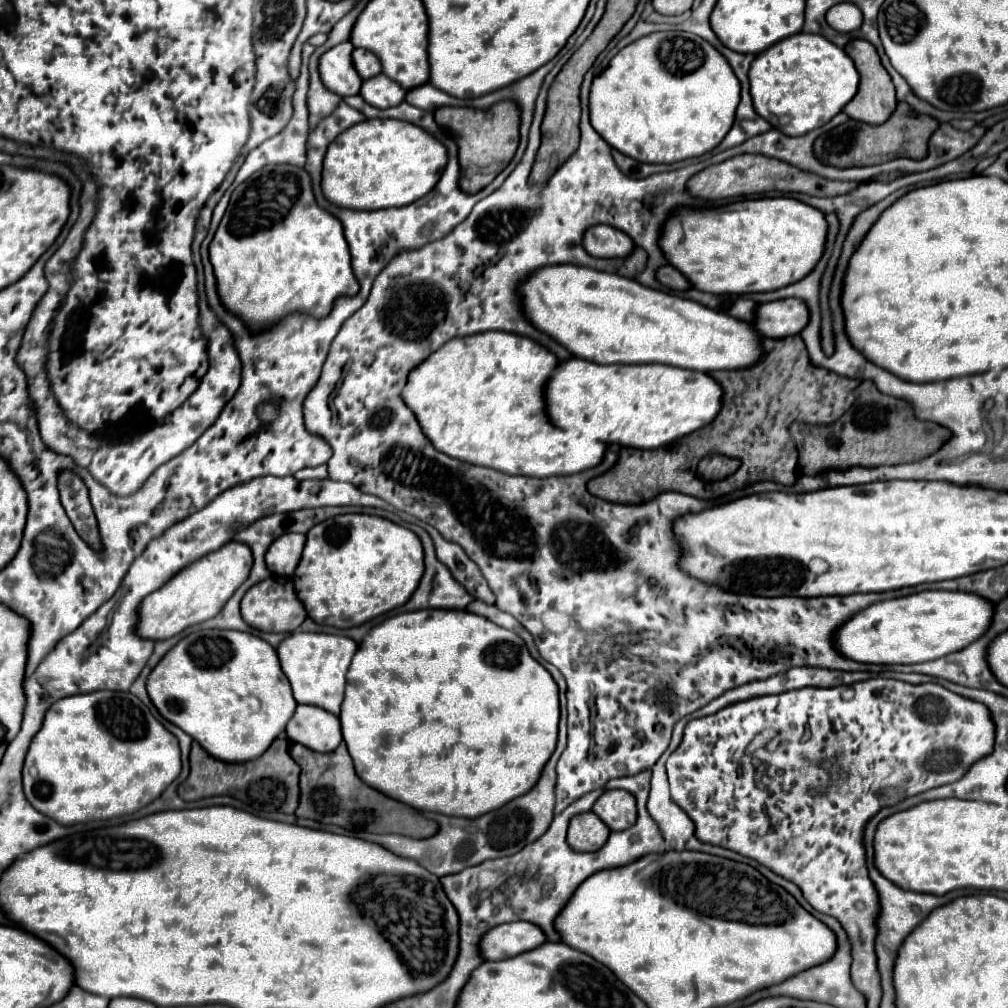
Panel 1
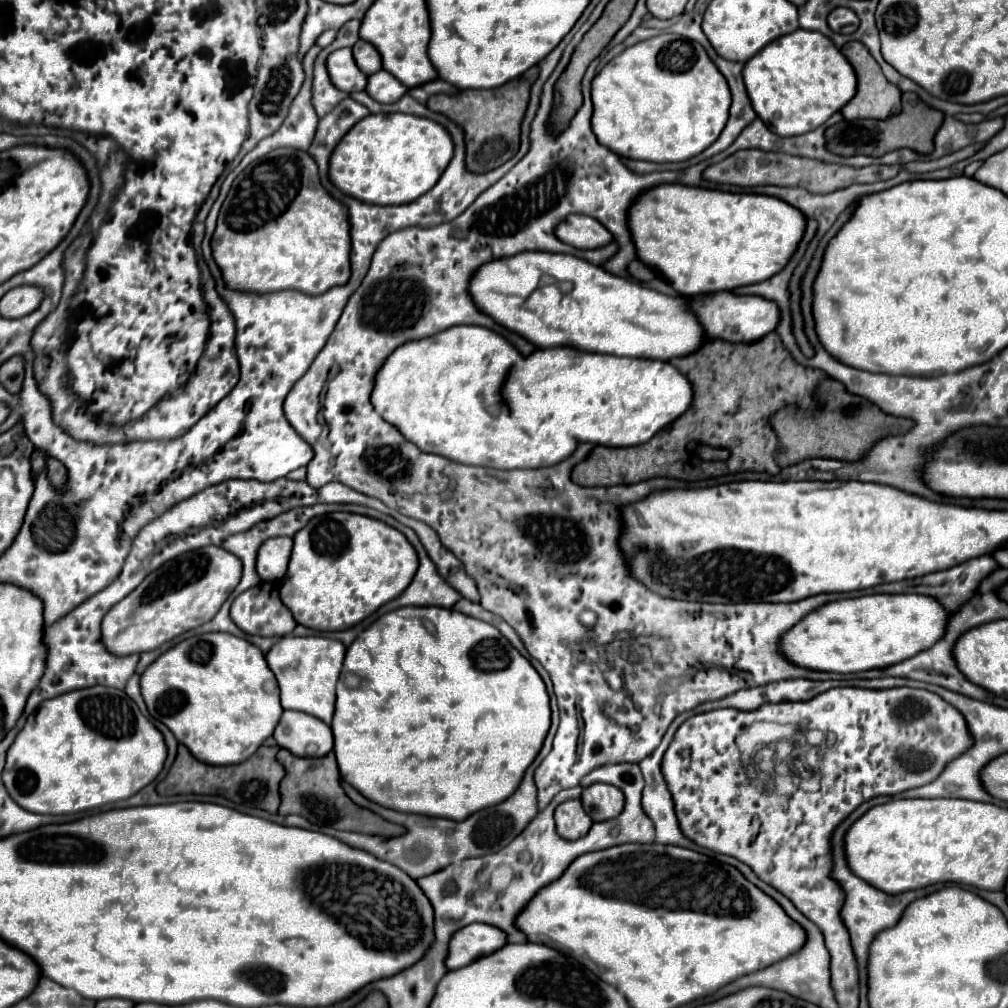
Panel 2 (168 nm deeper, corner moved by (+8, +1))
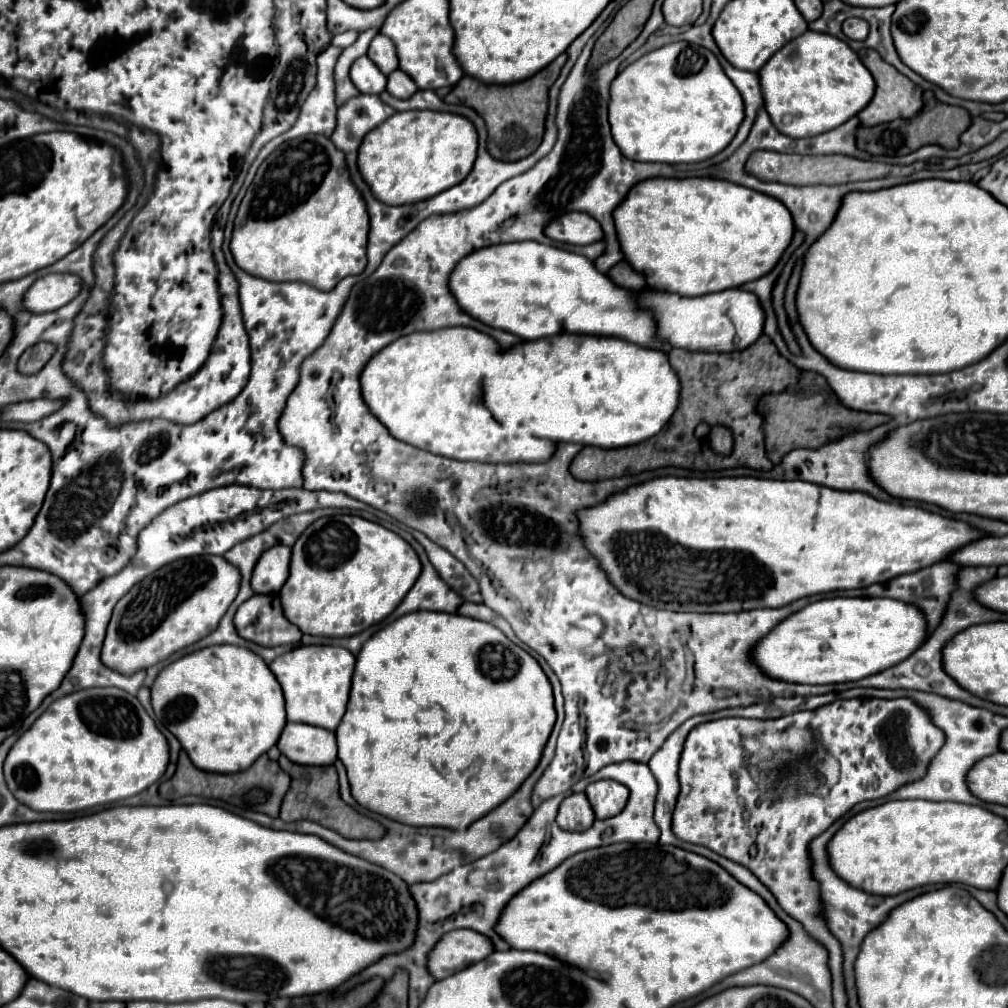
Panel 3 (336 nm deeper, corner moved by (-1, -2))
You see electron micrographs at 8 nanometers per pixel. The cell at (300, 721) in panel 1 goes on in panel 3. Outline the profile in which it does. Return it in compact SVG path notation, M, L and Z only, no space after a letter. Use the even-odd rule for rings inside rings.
M287 723L277 747L297 765L333 765L337 759L335 733L305 723Z

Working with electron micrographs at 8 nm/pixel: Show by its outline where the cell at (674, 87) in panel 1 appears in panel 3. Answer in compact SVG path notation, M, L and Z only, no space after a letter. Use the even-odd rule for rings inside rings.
M685 41L655 49L627 69L611 85L609 123L621 153L647 163L695 163L723 151L743 121L743 99L721 73L717 57Z

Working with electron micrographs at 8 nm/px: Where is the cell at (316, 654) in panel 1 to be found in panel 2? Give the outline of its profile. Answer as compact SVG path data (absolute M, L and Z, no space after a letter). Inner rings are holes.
M282 636L266 654L266 662L280 686L282 708L300 710L330 724L334 714L336 682L342 670L346 646L340 640L324 636Z

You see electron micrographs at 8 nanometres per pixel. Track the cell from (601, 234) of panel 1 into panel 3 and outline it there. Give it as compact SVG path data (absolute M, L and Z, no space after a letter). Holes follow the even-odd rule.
M571 211L555 217L545 225L545 235L553 241L571 245L589 245L601 241L601 225L587 213Z

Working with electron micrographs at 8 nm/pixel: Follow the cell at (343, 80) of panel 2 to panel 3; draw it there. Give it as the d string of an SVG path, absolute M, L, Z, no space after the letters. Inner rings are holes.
M365 55L359 57L351 67L351 81L361 93L383 93L387 77L377 69L377 65Z

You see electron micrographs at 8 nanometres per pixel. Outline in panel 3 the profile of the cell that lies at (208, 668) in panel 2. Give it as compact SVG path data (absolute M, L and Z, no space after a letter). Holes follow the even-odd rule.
M213 645L189 653L167 665L151 687L151 705L159 721L179 739L193 765L211 773L237 773L253 765L279 739L285 727L285 701L267 663L253 651L237 645Z

